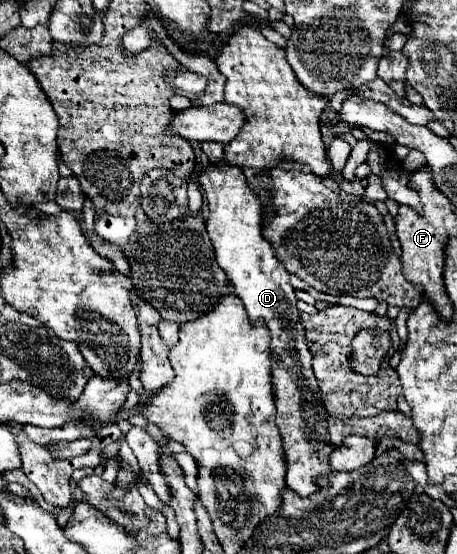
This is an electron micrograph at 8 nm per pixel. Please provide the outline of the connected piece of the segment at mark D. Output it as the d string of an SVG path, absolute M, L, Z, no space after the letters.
M220 162L218 166L210 166L202 176L200 176L200 186L202 192L208 200L208 236L214 244L216 250L216 262L218 266L226 272L228 280L234 286L236 296L242 300L250 324L256 322L264 322L264 326L270 330L270 338L272 338L272 386L274 386L274 402L276 402L276 424L278 430L282 434L284 440L284 452L286 452L286 488L300 494L302 498L320 492L322 488L316 484L318 476L328 476L332 472L330 468L330 454L334 452L334 444L328 440L328 412L318 388L318 380L316 374L312 370L312 354L308 350L308 342L306 342L306 328L302 326L300 320L300 310L296 308L296 290L290 284L290 274L286 272L284 264L278 262L274 248L270 246L270 242L266 242L262 230L262 210L260 210L260 202L254 200L252 192L248 190L244 178L242 178L242 170Z

